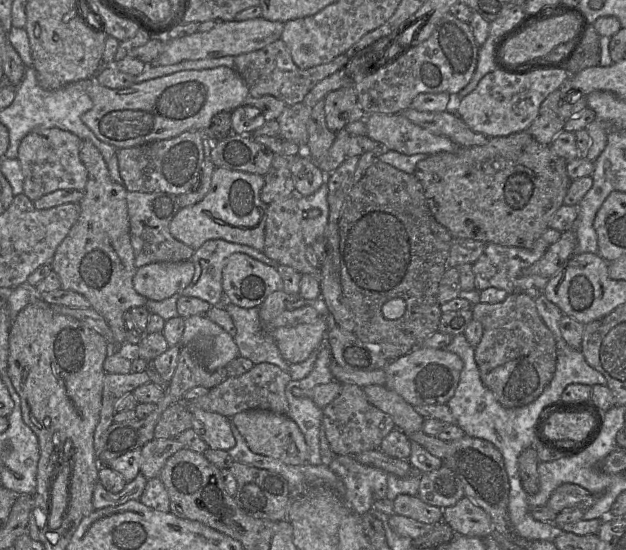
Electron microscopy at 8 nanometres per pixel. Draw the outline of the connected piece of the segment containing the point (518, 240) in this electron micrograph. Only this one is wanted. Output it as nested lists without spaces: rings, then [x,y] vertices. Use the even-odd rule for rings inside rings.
[[[528,131],[514,133],[508,136],[489,138],[484,144],[473,147],[460,147],[454,152],[440,152],[429,155],[416,165],[414,176],[423,186],[430,210],[438,223],[444,226],[453,238],[464,238],[495,243],[504,246],[529,247],[549,228],[549,221],[554,213],[564,204],[571,179],[567,174],[568,161],[552,152],[549,145],[538,142]]]

